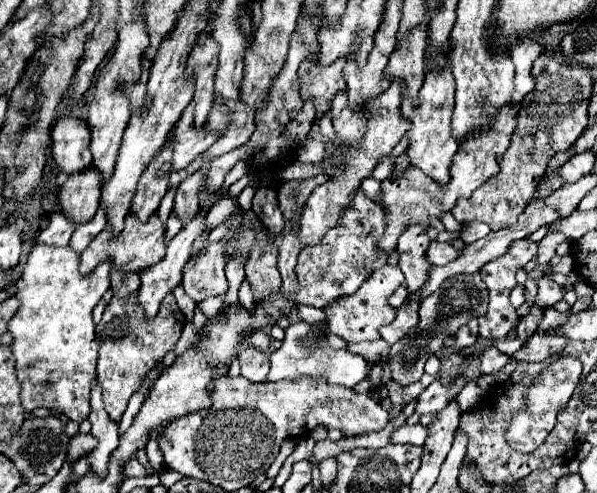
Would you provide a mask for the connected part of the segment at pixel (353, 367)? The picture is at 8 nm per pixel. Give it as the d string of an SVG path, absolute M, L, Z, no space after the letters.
M296 322L290 328L286 328L286 338L282 342L282 348L272 352L270 360L272 360L272 368L268 374L270 382L300 380L308 376L308 378L324 380L328 384L342 384L346 388L354 388L358 382L362 382L370 374L370 366L360 354L352 354L348 350L332 350L328 340L320 336L306 322Z

